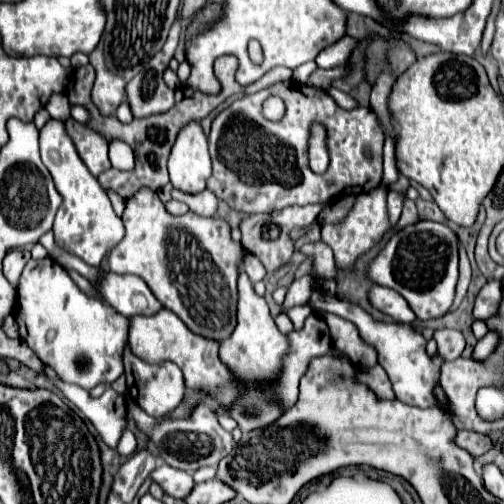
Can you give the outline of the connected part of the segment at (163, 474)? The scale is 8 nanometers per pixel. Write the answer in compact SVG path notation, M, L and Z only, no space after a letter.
M162 464L156 470L152 470L150 480L160 484L162 490L172 498L186 498L190 494L190 490L194 488L194 480L188 472L176 470L168 464Z

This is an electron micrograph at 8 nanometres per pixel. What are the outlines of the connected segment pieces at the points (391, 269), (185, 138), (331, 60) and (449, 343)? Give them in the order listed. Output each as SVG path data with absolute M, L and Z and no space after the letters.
M432 220L406 226L386 242L374 260L370 260L368 280L400 292L418 320L440 318L454 300L458 280L458 238L446 224Z
M198 122L184 126L176 138L170 160L170 182L174 188L186 194L198 194L206 190L206 180L212 174L208 140Z
M344 36L344 38L338 40L336 44L328 46L328 48L326 48L324 52L320 52L318 58L316 58L318 68L334 68L334 66L344 64L344 62L348 60L350 50L354 48L354 44L356 44L356 40L352 40L350 36Z
M450 328L436 330L434 340L438 344L438 354L442 356L442 360L454 360L464 350L464 336L458 330L450 330Z

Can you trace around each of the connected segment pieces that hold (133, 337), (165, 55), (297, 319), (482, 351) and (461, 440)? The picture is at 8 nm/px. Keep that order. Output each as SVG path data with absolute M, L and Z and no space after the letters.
M162 308L154 316L132 316L128 344L130 344L132 352L146 362L154 364L154 362L170 360L170 362L178 364L180 370L184 372L188 390L194 392L198 388L206 388L208 392L212 392L216 396L216 400L222 406L230 406L232 402L236 402L236 398L240 394L234 376L218 358L218 342L212 342L208 338L202 338L202 336L190 332L184 326L184 322L166 308Z
M180 20L174 22L170 36L164 48L144 66L136 78L132 78L126 86L126 100L134 118L146 118L152 114L168 112L174 106L174 90L170 90L164 80L162 72L166 70L168 62L174 56L174 50L180 40Z
M296 306L296 308L290 308L286 314L288 314L290 320L294 322L294 328L300 330L300 328L304 326L306 316L308 316L308 306Z
M488 332L482 340L476 342L476 346L472 350L472 358L474 360L484 360L492 352L492 348L496 348L496 342L498 342L498 338L492 332Z
M458 430L454 442L456 442L456 446L464 448L472 456L482 456L484 452L488 452L492 448L492 442L488 436L472 432L472 430Z

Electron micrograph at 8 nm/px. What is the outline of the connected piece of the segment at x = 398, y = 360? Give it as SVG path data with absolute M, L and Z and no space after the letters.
M320 290L312 292L312 296L308 300L308 306L312 310L318 310L318 312L332 312L332 314L336 314L340 318L346 318L346 320L350 320L350 322L354 322L358 326L360 336L368 344L372 344L376 348L378 364L386 370L386 374L388 374L388 378L392 382L394 394L396 394L396 398L400 402L410 404L410 406L418 406L418 408L430 408L430 406L436 404L432 388L438 384L442 360L438 356L430 358L426 354L426 340L410 324L384 324L384 322L376 322L360 306L344 302L344 300L338 300L336 296L326 296Z

